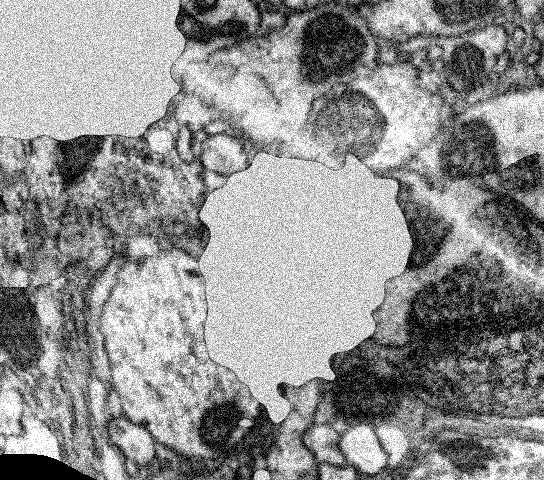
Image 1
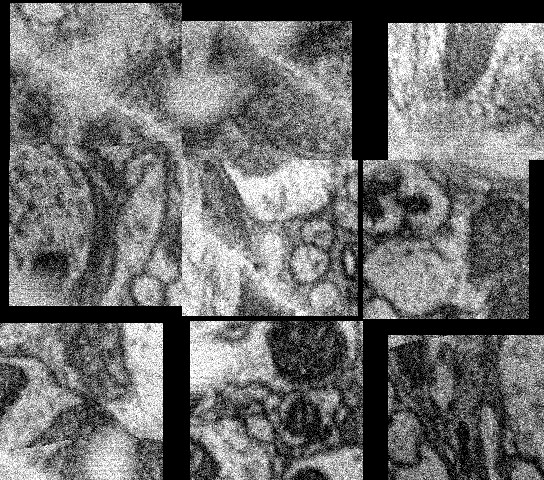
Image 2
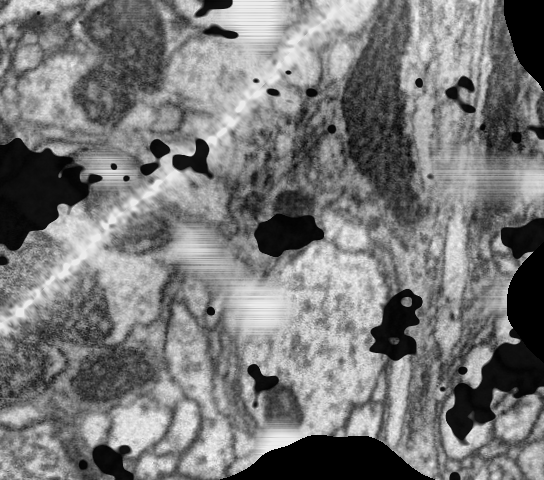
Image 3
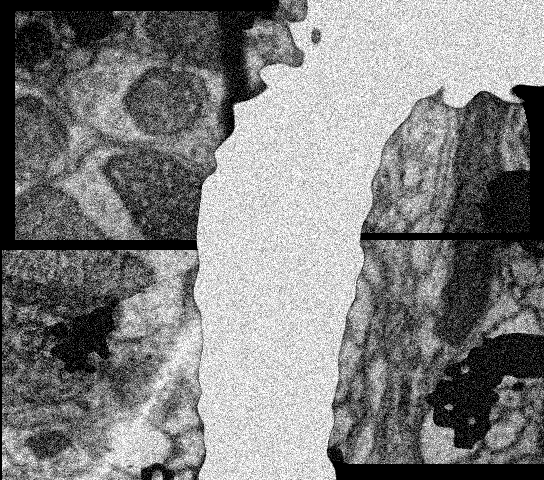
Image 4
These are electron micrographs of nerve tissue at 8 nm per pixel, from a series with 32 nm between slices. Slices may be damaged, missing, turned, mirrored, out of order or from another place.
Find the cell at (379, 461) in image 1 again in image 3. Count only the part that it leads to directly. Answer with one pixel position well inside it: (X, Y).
(135, 428)

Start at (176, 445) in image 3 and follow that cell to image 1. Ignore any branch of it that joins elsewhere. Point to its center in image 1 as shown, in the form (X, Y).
(323, 442)

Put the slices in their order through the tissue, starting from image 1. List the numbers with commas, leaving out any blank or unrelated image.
1, 4, 2, 3

